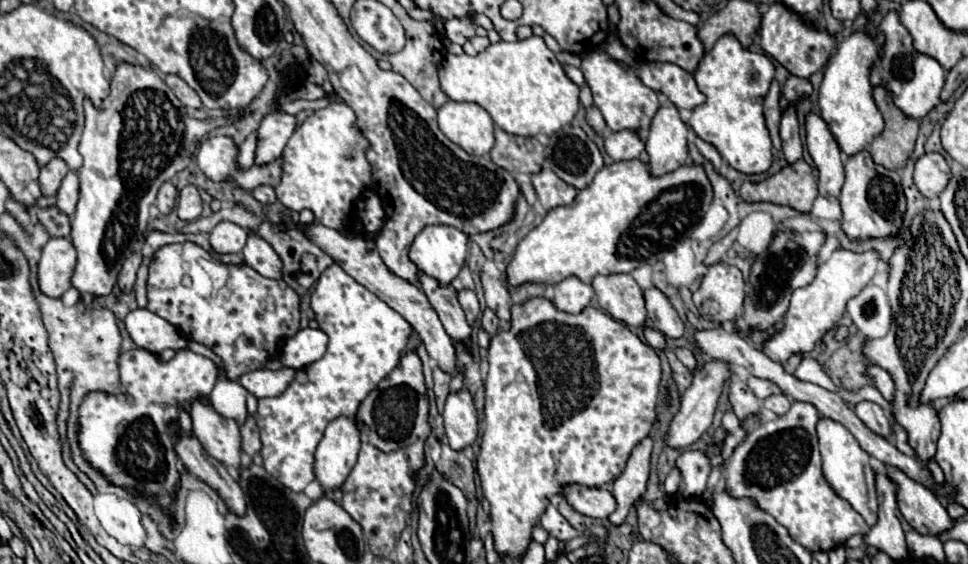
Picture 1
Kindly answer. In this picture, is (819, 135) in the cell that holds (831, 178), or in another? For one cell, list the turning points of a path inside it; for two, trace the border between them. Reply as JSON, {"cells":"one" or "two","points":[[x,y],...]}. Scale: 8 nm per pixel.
{"cells":"one","points":[[819,158]]}

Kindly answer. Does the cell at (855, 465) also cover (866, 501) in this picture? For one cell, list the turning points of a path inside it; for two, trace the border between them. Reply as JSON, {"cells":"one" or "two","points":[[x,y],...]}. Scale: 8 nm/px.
{"cells":"one","points":[[861,483]]}

